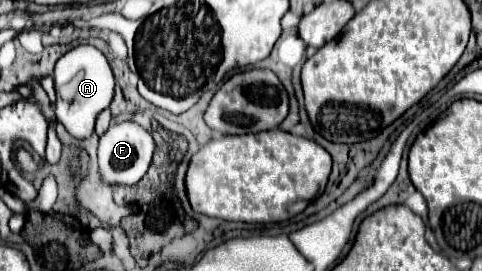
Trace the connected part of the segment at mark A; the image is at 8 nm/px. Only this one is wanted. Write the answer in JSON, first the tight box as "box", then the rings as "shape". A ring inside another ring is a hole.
{"box":[54,45,114,139],"shape":[[[78,45],[56,63],[54,71],[56,85],[56,119],[66,127],[74,139],[88,139],[94,133],[94,121],[102,109],[106,109],[114,95],[114,75],[102,51],[92,45]]]}

